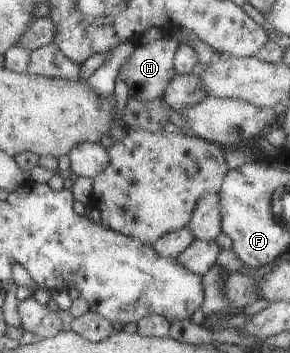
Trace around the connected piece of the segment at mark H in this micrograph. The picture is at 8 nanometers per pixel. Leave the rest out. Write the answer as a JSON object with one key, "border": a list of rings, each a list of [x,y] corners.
{"border":[[[162,37],[152,43],[141,44],[130,50],[130,57],[120,67],[118,77],[126,83],[129,89],[129,97],[138,100],[152,100],[160,98],[172,77],[177,74],[174,67],[174,55],[178,51],[179,42],[171,37]]]}

